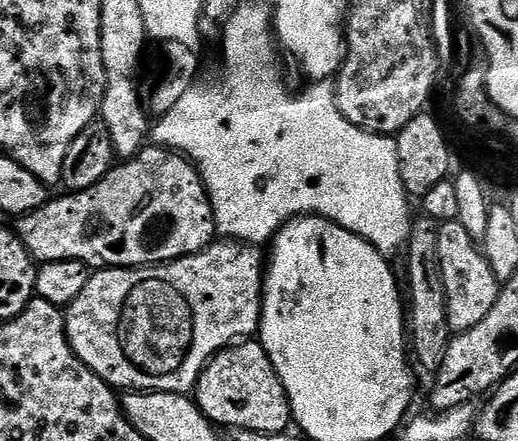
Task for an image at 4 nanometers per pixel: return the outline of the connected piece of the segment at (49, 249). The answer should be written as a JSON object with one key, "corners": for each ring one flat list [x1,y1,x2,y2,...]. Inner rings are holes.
{"corners":[[144,148,135,155,134,158,116,165,111,173,97,183,93,188,68,193,68,198,59,198,48,201,47,205,42,206,37,212,22,215,18,219,17,233,25,248,35,259,36,263,44,262,82,262,88,268,142,268,144,266,157,266,169,262,176,262,179,258,188,258,190,254,197,254,200,250,207,249,216,237,215,213,211,207,211,201,207,195,207,188,203,185,203,178,198,170,184,155,170,148]]}

